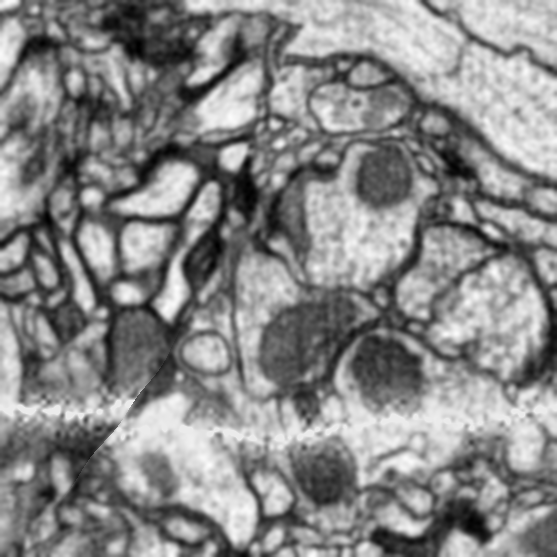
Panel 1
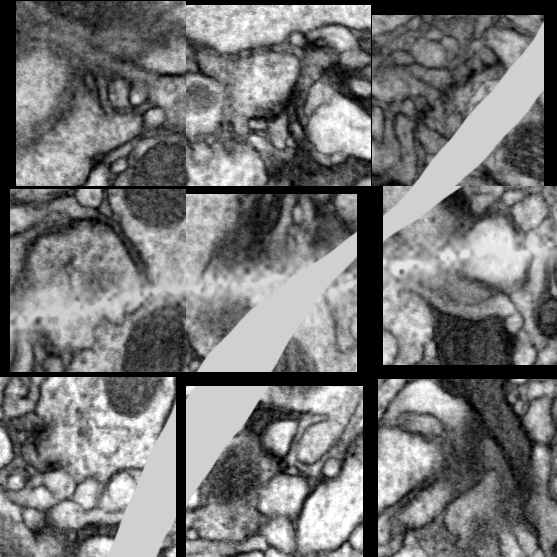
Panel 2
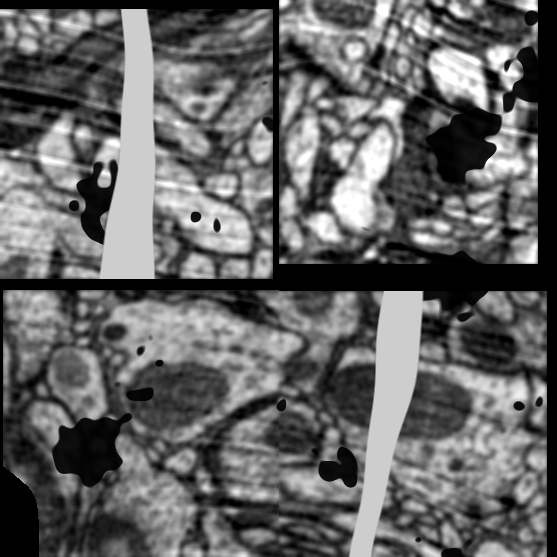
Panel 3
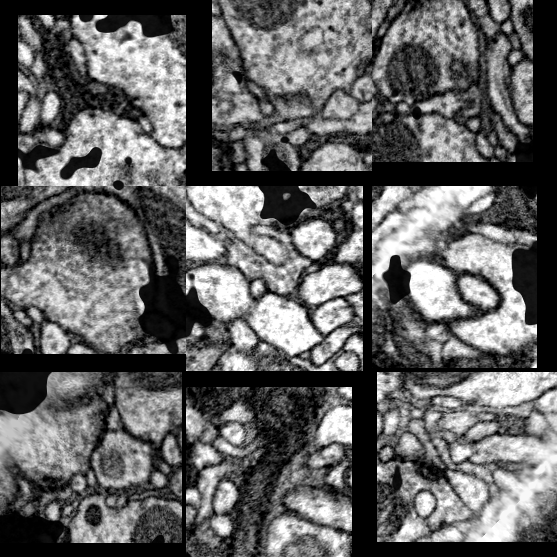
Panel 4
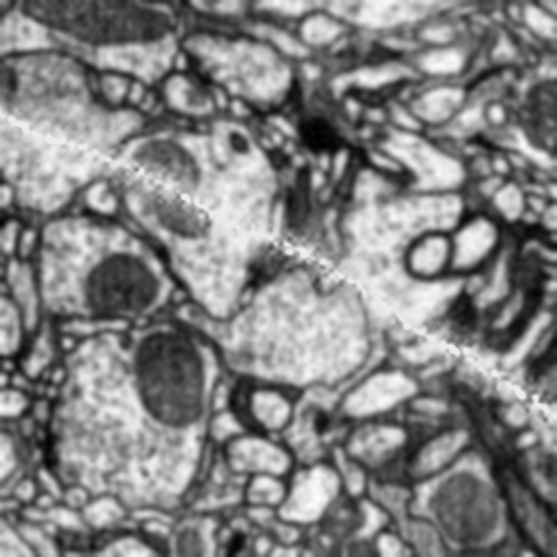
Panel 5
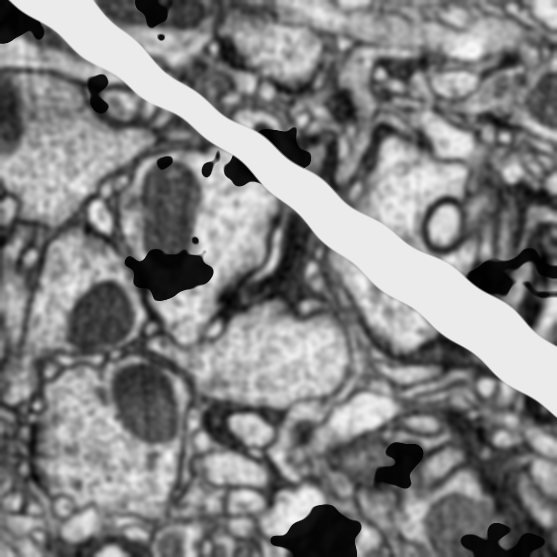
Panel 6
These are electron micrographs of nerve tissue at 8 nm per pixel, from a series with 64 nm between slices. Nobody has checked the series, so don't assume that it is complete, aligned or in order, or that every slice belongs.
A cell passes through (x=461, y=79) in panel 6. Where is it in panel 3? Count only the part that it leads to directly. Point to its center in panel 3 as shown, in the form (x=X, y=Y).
(x=351, y=108)

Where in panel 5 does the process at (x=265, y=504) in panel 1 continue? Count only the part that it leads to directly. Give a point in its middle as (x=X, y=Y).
(x=248, y=454)

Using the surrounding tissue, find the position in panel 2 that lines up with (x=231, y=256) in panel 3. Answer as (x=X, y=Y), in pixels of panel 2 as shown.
(x=294, y=529)

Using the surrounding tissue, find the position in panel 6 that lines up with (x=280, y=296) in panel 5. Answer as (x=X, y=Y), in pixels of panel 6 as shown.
(x=255, y=324)

